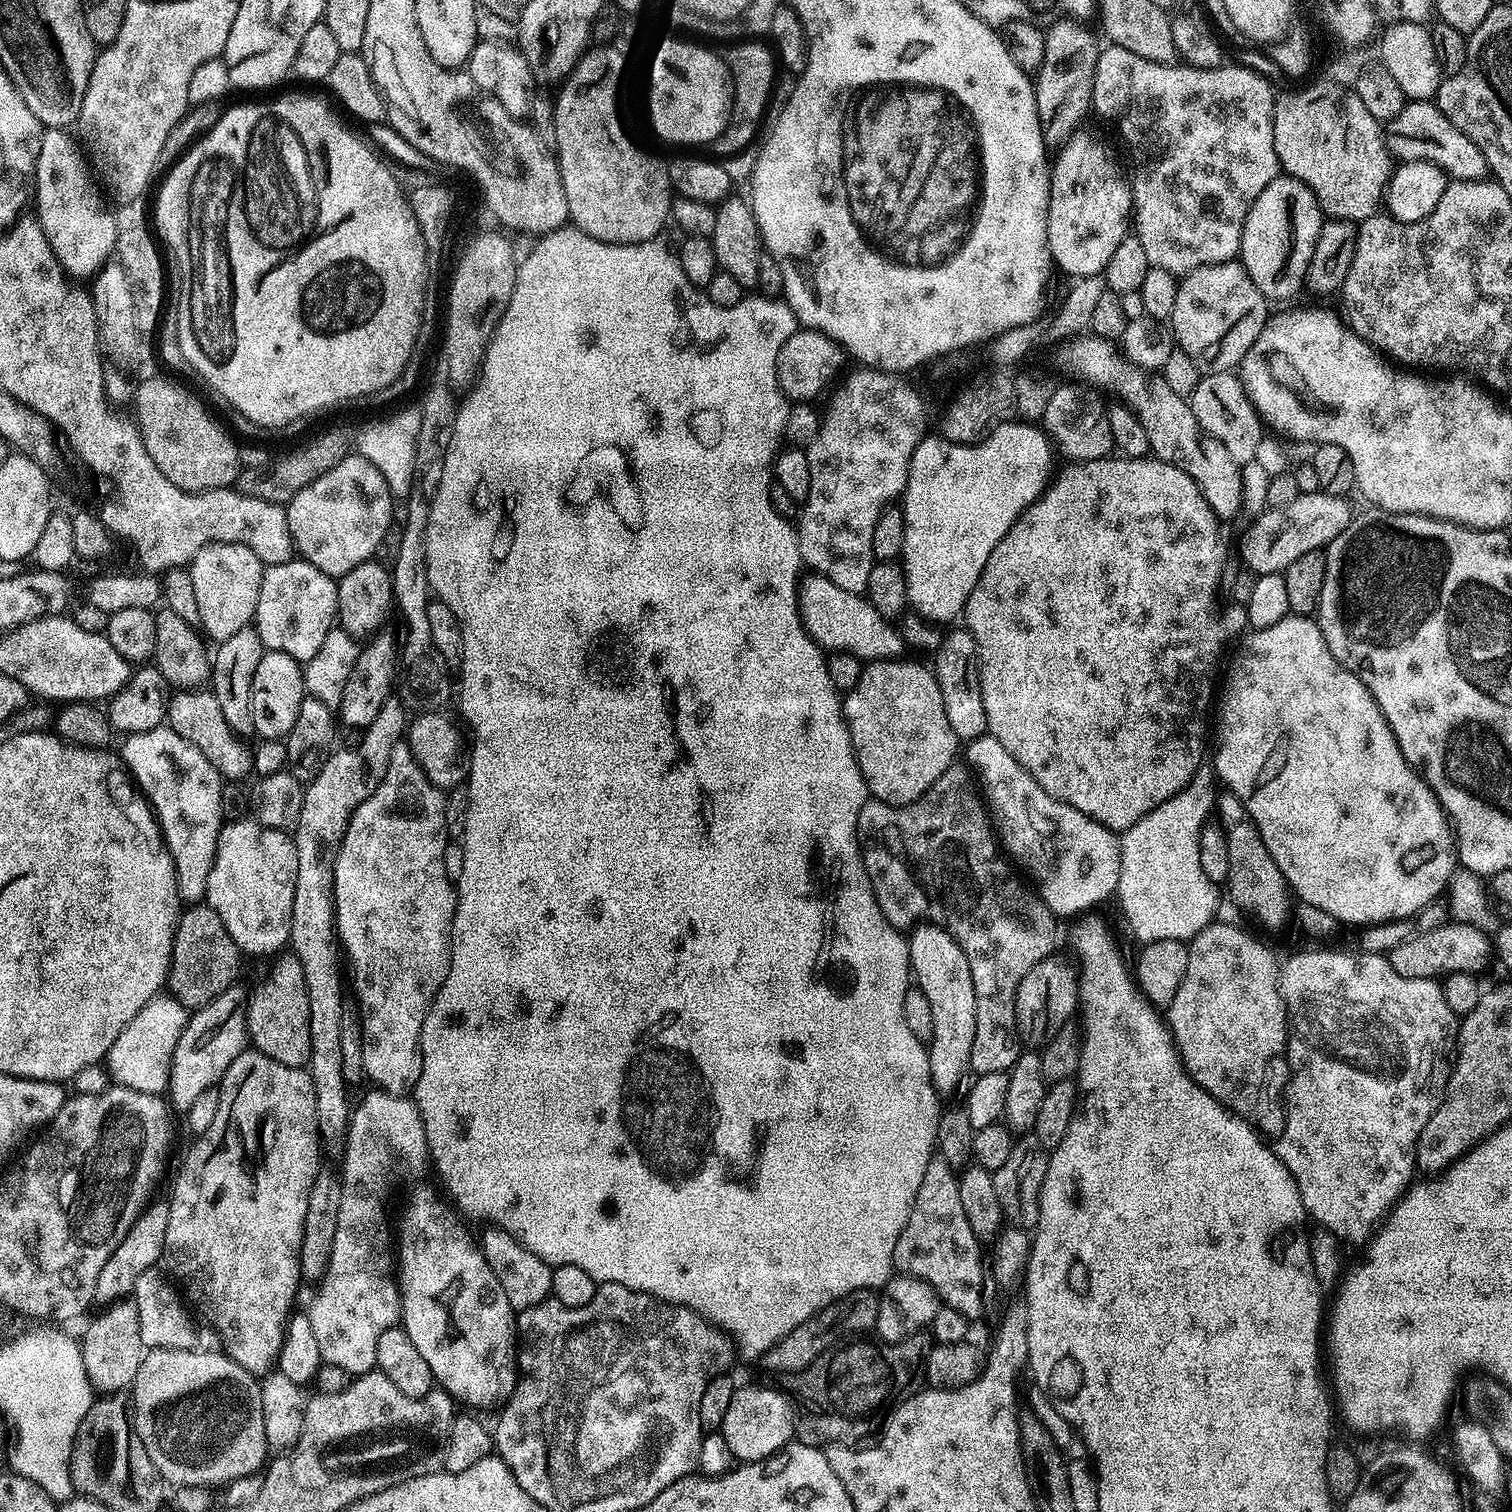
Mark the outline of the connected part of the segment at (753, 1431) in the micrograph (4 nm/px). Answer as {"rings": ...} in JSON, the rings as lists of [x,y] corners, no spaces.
{"rings":[[[752,1384],[749,1388],[737,1387],[734,1398],[730,1398],[726,1418],[722,1418],[718,1431],[726,1438],[726,1446],[730,1446],[733,1457],[737,1461],[765,1460],[767,1456],[781,1451],[793,1439],[793,1401],[783,1391],[780,1392]]]}

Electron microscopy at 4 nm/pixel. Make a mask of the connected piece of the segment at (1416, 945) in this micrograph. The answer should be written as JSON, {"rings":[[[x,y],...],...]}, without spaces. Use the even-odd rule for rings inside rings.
{"rings":[[[1445,922],[1438,930],[1430,930],[1430,934],[1418,934],[1418,938],[1410,938],[1410,942],[1402,942],[1402,946],[1394,946],[1394,950],[1386,953],[1390,966],[1402,974],[1402,978],[1422,978],[1430,980],[1443,977],[1449,972],[1479,973],[1488,956],[1490,958],[1490,940],[1485,932],[1470,926]]]}

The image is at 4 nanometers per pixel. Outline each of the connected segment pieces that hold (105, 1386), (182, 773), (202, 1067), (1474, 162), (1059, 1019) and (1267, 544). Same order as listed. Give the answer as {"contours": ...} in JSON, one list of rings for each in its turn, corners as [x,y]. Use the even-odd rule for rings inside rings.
{"contours":[[[[122,1298],[109,1303],[87,1326],[80,1345],[87,1377],[95,1389],[116,1394],[131,1387],[136,1380],[146,1351],[140,1338],[139,1314],[133,1299]]],[[[167,726],[124,736],[122,742],[123,767],[156,813],[160,833],[164,836],[168,853],[174,862],[181,901],[203,901],[222,827],[220,771],[208,761],[202,750],[198,750],[198,746],[186,742],[182,734]]],[[[233,986],[218,994],[218,998],[205,1008],[195,1009],[189,1015],[182,1038],[178,1038],[178,1046],[174,1046],[174,1058],[168,1074],[167,1103],[175,1111],[177,1108],[180,1114],[188,1113],[190,1106],[194,1106],[194,1101],[202,1095],[202,1090],[217,1087],[230,1062],[245,1052],[249,1044],[246,992],[240,986]]],[[[1413,100],[1405,103],[1402,114],[1387,121],[1384,145],[1397,161],[1421,160],[1441,168],[1452,180],[1482,180],[1489,175],[1488,163],[1478,146],[1462,134],[1432,100]]],[[[1059,954],[1048,956],[1038,962],[1022,978],[1016,995],[1016,1021],[1021,1041],[1028,1046],[1043,1046],[1048,1043],[1058,1030],[1070,1019],[1073,1019],[1080,1002],[1080,977],[1075,963],[1063,960]]],[[[1321,491],[1314,494],[1302,492],[1290,506],[1265,507],[1240,536],[1240,560],[1248,567],[1245,569],[1256,576],[1283,573],[1290,562],[1302,558],[1302,554],[1327,549],[1328,543],[1338,538],[1354,518],[1350,501],[1348,496],[1331,496]]]]}

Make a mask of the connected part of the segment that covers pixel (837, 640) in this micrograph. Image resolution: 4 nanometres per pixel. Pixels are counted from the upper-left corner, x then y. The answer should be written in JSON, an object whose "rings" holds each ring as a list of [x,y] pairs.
{"rings":[[[809,575],[802,584],[802,615],[804,625],[812,639],[829,653],[849,652],[861,662],[898,660],[905,655],[906,645],[900,637],[899,627],[878,614],[863,595],[842,590],[824,576]]]}

